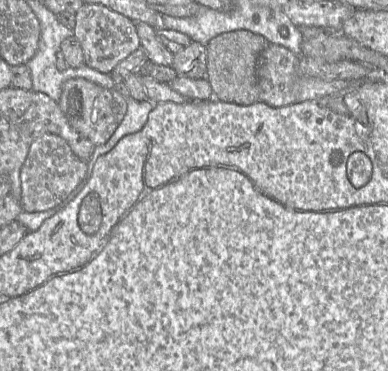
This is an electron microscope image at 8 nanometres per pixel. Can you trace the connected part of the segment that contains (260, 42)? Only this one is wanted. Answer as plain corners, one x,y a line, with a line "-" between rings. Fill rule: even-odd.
234,30
212,38
206,45
206,78
213,89
213,98
240,105
258,102
258,59
268,45
269,42
265,37
249,30

